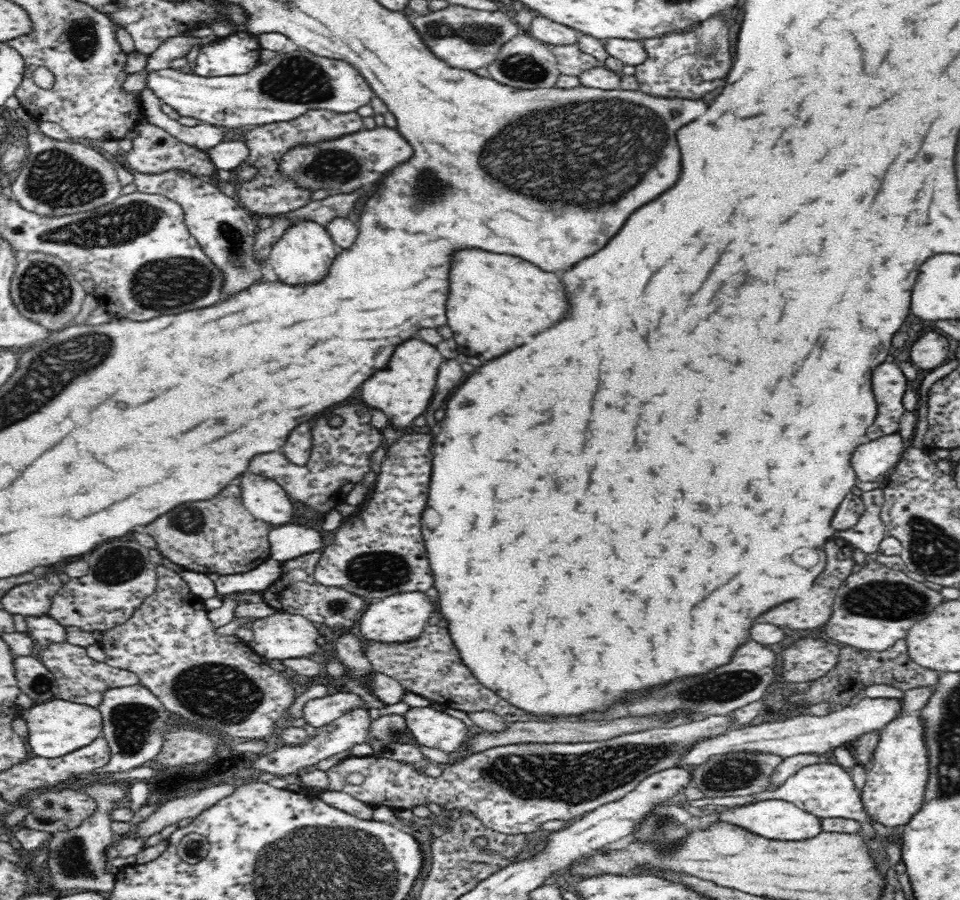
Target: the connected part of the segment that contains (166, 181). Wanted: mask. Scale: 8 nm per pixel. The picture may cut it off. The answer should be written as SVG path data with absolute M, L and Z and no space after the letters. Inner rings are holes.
M130 170L138 192L160 194L183 209L185 224L190 235L202 247L204 254L214 262L224 276L222 292L226 296L238 294L262 280L262 263L254 255L254 240L260 229L245 208L240 208L236 197L228 197L210 180L200 179L189 172L170 170L158 174L144 174Z

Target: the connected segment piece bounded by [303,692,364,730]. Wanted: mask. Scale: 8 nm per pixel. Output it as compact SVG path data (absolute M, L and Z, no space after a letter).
M340 692L326 696L325 698L312 699L304 706L303 719L310 726L319 730L329 722L340 718L342 714L350 712L354 708L363 707L364 702L358 695Z

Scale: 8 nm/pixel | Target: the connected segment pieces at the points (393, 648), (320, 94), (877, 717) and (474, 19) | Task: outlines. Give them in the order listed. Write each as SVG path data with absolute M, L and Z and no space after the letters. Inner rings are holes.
M427 624L422 631L422 634L416 640L401 642L401 643L376 643L374 641L366 642L366 658L372 663L374 672L382 673L392 679L395 679L407 691L424 698L428 698L436 707L441 707L447 711L454 712L461 716L466 716L472 712L488 711L498 716L502 716L506 722L550 722L556 719L556 715L552 716L532 716L510 705L506 700L503 700L498 694L484 687L469 668L466 668L458 649L454 646L448 627L443 628L438 625Z
M306 49L285 54L277 53L266 64L260 63L252 72L238 76L203 77L188 71L188 69L172 69L148 72L146 87L152 89L161 102L172 106L180 116L190 116L200 120L200 123L221 128L240 128L240 126L260 126L294 120L310 110L326 110L339 113L349 113L366 106L373 99L374 93L364 77L350 63L343 60L315 55Z
M868 698L856 702L848 707L843 707L824 716L812 714L800 715L779 721L758 723L740 728L730 729L722 736L700 740L681 754L680 762L684 764L699 765L710 757L734 751L748 751L748 753L772 753L784 758L797 754L824 754L826 751L860 740L866 732L881 730L892 719L900 716L902 710L901 698Z
M448 5L438 11L410 18L412 26L421 36L422 42L440 60L452 68L462 70L478 70L487 67L496 60L498 50L512 40L514 36L525 33L503 9L498 11L481 11L460 5Z

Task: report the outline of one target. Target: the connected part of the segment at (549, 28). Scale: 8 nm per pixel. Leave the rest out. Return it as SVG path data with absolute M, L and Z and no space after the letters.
M537 15L533 18L527 33L542 43L552 45L574 45L578 40L578 31L568 26L551 21L546 16Z

